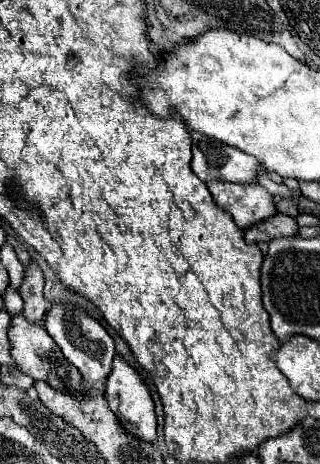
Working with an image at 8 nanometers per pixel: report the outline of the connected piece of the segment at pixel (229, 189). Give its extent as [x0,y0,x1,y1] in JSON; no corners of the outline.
[207,181,279,231]

